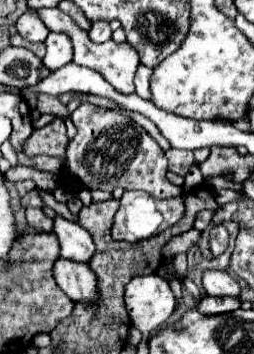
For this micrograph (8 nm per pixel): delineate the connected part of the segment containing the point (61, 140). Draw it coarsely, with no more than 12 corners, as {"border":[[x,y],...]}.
{"border":[[65,119],[35,129],[27,155],[65,157]]}

